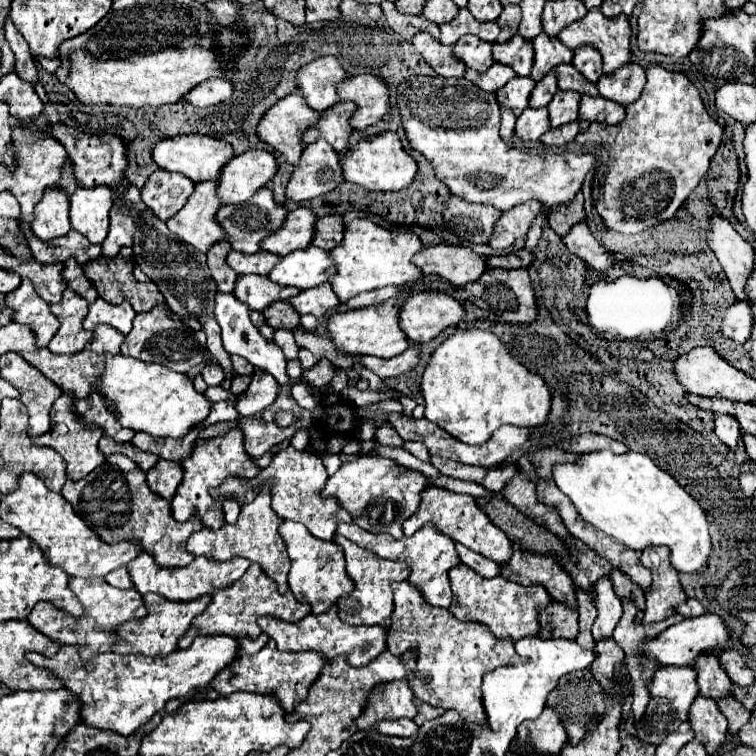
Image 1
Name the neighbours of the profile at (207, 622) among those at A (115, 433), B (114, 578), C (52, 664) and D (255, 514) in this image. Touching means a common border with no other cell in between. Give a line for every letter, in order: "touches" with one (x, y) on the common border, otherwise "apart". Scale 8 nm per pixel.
A: apart
B: apart
C: touches (220, 633)
D: touches (269, 576)

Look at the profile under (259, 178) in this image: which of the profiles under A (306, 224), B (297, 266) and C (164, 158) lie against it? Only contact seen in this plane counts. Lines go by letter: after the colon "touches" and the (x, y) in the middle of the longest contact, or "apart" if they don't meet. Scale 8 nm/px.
A: apart
B: apart
C: touches (224, 166)

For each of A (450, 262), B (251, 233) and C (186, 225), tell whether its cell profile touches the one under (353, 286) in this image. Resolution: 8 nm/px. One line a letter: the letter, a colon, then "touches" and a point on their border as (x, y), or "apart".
A: touches (415, 264)
B: apart
C: apart

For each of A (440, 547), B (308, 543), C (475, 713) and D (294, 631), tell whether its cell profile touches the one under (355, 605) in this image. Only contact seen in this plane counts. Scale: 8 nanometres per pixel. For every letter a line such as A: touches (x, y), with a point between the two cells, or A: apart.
A: touches (376, 554)
B: touches (345, 569)
C: touches (393, 599)
D: touches (341, 618)

